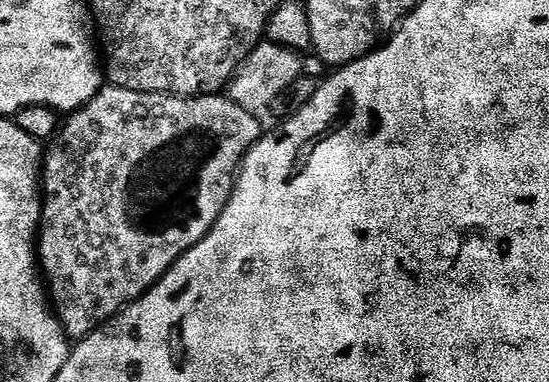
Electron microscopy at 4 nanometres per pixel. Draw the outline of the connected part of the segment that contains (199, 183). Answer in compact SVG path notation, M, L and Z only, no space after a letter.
M112 84L102 85L99 93L93 96L86 106L80 106L79 109L72 111L68 115L69 118L64 119L63 125L60 127L59 133L56 135L55 141L48 147L47 153L43 158L43 201L41 204L41 225L39 227L39 266L43 271L44 281L47 283L47 294L51 299L51 305L56 313L57 319L64 326L66 334L70 339L80 340L87 335L93 333L101 326L105 325L109 319L114 318L116 314L124 310L126 306L131 305L137 298L142 298L149 289L155 285L160 278L177 263L177 261L187 253L195 244L199 244L203 240L203 236L207 236L207 232L211 232L211 228L215 224L215 220L219 220L219 216L223 212L223 208L227 204L227 200L233 191L233 184L237 181L237 172L241 168L242 162L245 160L245 154L256 142L261 139L263 127L256 113L247 108L243 108L239 104L233 102L228 96L222 96L220 93L215 94L199 94L196 96L182 96L179 94L152 94L151 92L139 92L138 90L128 90L127 88L119 88Z

